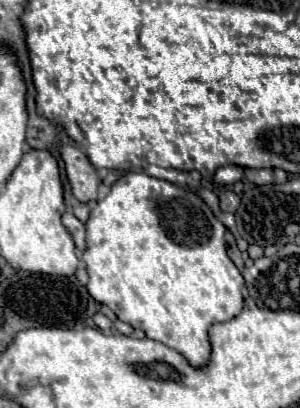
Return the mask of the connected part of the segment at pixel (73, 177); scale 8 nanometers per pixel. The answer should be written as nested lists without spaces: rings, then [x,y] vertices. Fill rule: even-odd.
[[[63,145],[61,147],[61,157],[65,161],[65,171],[67,171],[67,179],[73,187],[73,195],[81,203],[97,201],[97,191],[99,191],[99,185],[101,185],[101,177],[97,175],[89,157],[75,145]]]

